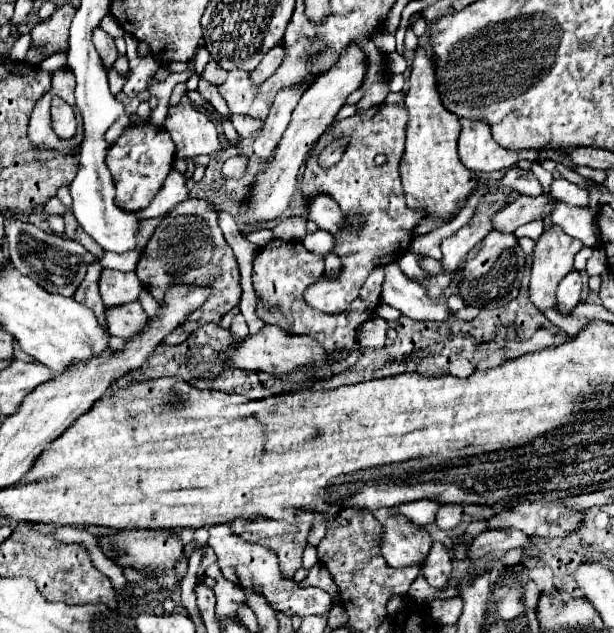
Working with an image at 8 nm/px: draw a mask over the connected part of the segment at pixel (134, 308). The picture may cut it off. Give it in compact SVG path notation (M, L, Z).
M132 301L116 309L106 309L106 321L110 335L130 341L144 331L148 325L148 315L144 313L140 301Z

